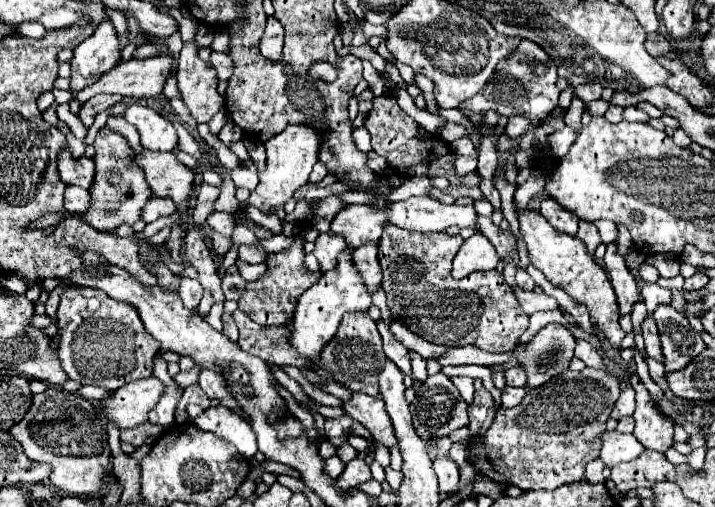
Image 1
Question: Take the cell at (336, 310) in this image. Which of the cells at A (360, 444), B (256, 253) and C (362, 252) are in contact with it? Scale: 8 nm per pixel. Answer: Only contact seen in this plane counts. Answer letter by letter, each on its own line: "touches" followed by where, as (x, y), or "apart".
A: apart
B: apart
C: touches (360, 273)

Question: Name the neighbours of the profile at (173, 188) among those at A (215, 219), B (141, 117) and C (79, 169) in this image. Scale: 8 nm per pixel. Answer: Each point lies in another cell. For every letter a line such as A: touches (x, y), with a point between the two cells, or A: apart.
A: apart
B: touches (158, 151)
C: apart

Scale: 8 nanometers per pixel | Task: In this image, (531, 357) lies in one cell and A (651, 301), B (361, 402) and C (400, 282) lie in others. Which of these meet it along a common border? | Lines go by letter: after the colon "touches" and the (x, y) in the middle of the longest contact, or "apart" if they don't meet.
A: apart
B: apart
C: touches (505, 351)

